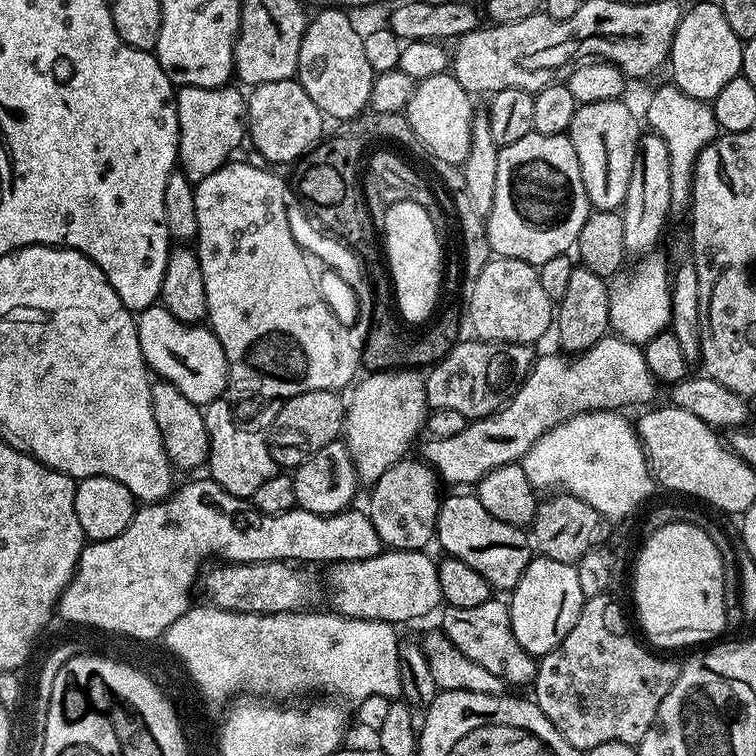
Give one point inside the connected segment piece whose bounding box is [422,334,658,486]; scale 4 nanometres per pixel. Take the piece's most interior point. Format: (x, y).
(611, 375)

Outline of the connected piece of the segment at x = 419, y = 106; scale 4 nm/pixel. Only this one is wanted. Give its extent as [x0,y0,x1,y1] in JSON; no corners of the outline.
[406,71,473,165]

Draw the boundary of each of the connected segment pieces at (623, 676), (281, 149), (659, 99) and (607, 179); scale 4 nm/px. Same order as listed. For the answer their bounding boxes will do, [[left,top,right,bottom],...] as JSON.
[[534,596,681,754],[246,79,325,165],[646,82,719,209],[566,99,642,212]]

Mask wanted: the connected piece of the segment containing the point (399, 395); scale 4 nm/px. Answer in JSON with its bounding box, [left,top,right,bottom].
[346,371,430,486]

